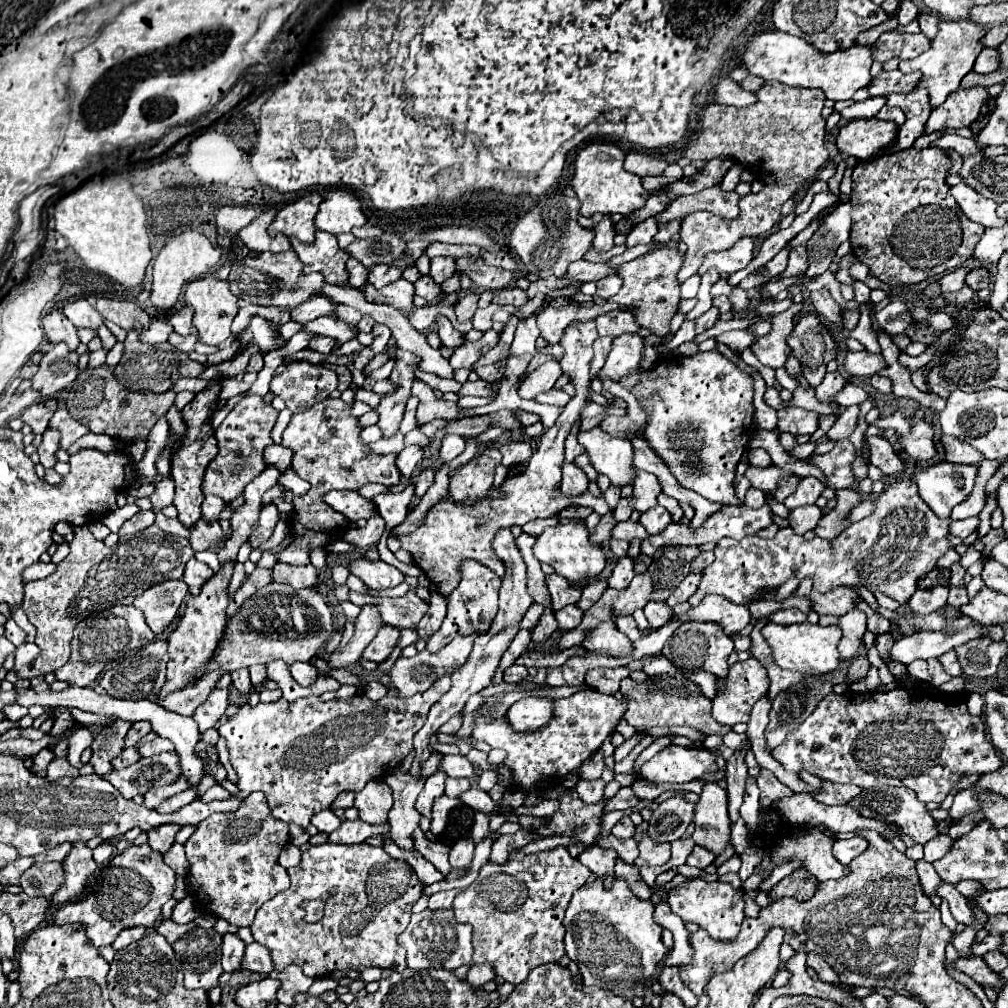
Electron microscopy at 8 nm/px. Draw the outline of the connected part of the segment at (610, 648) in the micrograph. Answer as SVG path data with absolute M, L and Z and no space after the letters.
M601 623L585 637L583 647L595 653L607 653L607 657L619 657L623 653L631 653L631 641L627 641L627 637L619 633L615 623Z

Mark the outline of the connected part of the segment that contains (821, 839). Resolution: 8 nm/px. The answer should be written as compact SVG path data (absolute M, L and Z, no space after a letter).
M811 827L811 829L797 829L797 831L791 831L787 833L787 837L783 837L783 841L779 841L779 845L769 845L765 849L765 855L763 855L763 861L755 867L753 875L743 883L743 891L753 891L761 885L763 881L763 875L765 873L771 873L775 867L787 863L787 861L803 861L803 867L815 875L819 881L827 881L827 879L839 879L847 873L847 865L841 865L833 855L831 855L831 847L833 847L833 839L823 835L817 827Z

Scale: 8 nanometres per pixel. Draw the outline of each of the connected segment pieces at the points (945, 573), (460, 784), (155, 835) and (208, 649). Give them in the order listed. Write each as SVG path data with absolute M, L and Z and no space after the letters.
M937 567L931 573L927 573L919 579L919 587L921 589L929 589L929 587L935 587L935 585L945 585L947 587L950 577L951 571L949 569Z
M447 779L445 783L445 795L447 797L459 797L461 793L471 789L471 781L469 779Z
M161 825L157 829L147 831L149 835L149 847L159 851L159 853L167 853L173 843L175 843L175 833L181 829L181 825Z
M225 563L221 567L221 571L203 585L201 593L187 601L185 613L183 613L177 629L169 637L167 679L165 679L163 689L157 693L157 697L165 697L165 695L169 695L173 691L179 691L179 689L183 689L187 685L193 685L195 683L193 673L207 669L207 661L211 661L211 657L215 655L215 649L219 647L219 641L223 639L223 629L227 627L225 609L229 605L227 585L229 585L231 573L233 573L233 563Z

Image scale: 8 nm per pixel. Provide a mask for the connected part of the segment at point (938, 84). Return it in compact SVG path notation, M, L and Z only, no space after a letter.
M941 21L939 23L939 33L935 37L935 41L931 41L929 51L925 51L923 55L909 59L909 61L901 61L899 63L899 71L903 73L913 73L913 71L921 71L921 81L915 89L927 89L929 91L929 105L937 107L941 105L949 93L953 93L961 79L973 69L973 63L979 55L979 51L983 49L981 37L985 35L985 29L975 25L973 21Z

